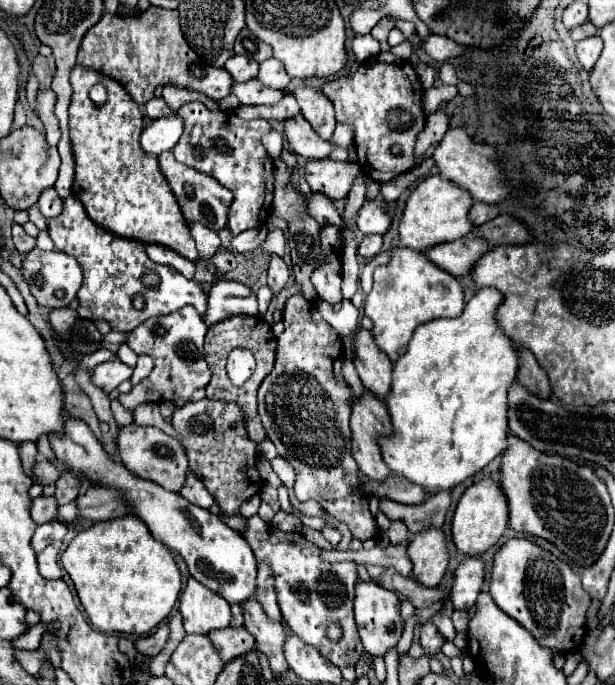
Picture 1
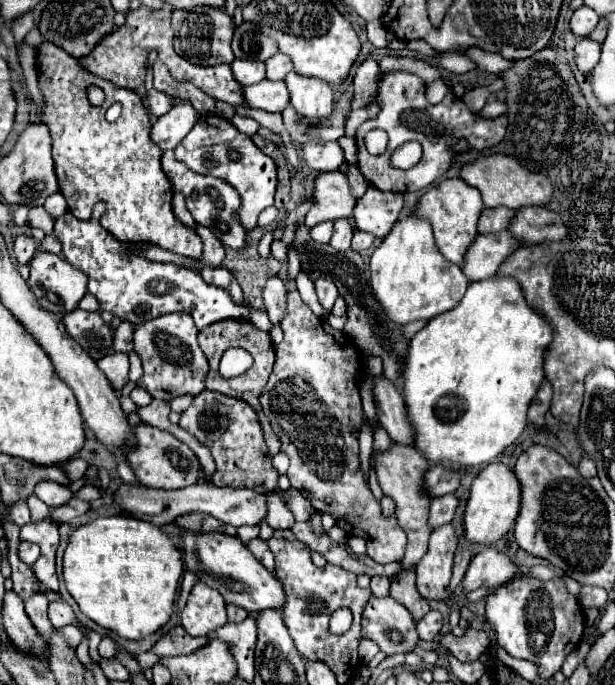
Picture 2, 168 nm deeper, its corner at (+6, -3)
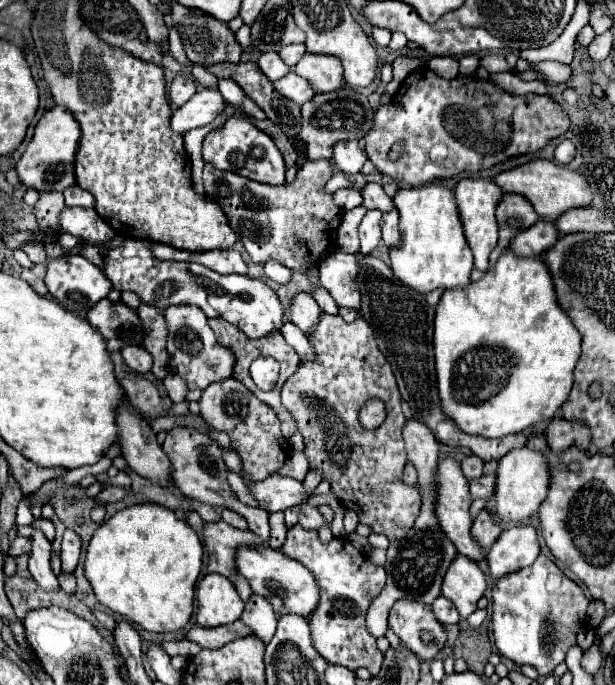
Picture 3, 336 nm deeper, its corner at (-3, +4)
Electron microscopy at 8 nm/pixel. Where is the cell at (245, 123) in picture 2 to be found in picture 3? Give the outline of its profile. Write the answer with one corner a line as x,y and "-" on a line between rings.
227,78
219,80
219,92
229,104
243,104
247,98
245,92
233,80
227,80

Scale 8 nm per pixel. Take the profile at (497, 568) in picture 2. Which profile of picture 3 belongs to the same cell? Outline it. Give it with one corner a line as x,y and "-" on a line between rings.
513,526
501,532
487,552
487,568
493,580
527,568
539,556
539,540
533,526

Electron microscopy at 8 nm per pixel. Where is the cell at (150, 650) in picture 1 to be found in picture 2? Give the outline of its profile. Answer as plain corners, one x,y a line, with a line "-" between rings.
174,627
170,633
160,637
160,641
152,647
152,651
158,653
160,657
190,655
192,651
204,647
208,641
210,641
208,637
192,637
192,635
188,635
184,627

